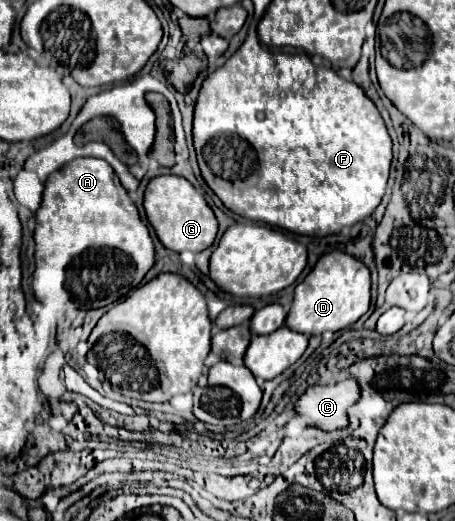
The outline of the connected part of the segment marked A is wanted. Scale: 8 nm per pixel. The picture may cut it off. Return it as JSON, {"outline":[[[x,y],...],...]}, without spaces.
{"outline":[[[75,158],[63,168],[55,170],[43,190],[43,202],[35,212],[35,272],[33,292],[45,306],[69,306],[91,310],[109,306],[129,294],[153,266],[153,242],[147,226],[141,222],[139,212],[127,190],[121,186],[113,168],[101,158]]]}

